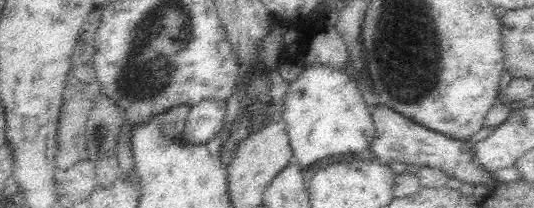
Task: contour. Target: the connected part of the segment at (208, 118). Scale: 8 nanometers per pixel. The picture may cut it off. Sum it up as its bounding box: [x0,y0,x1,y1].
[182,98,226,146]

